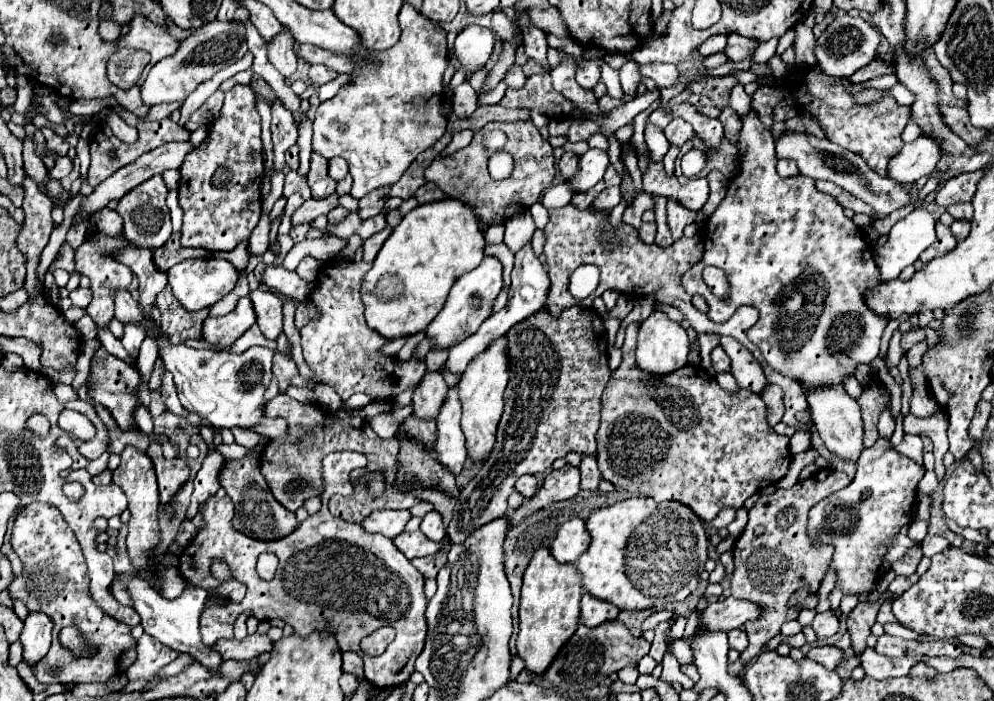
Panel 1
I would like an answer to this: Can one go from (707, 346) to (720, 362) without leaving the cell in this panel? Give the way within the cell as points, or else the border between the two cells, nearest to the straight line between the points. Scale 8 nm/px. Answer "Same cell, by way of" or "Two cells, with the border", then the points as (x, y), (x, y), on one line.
Two cells, with the border (717, 372), (712, 367), (710, 353), (712, 352), (712, 349), (714, 349), (714, 347), (717, 347), (719, 344)

